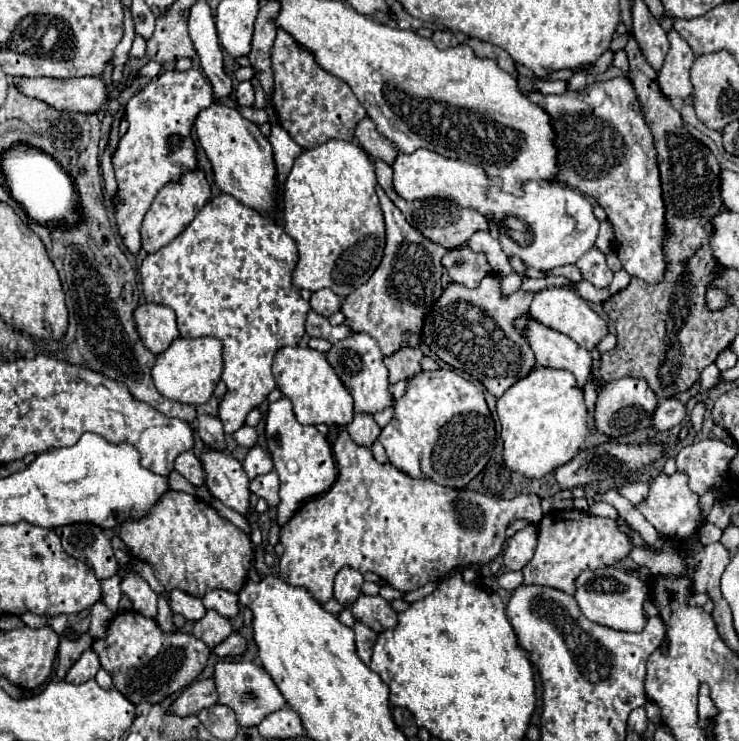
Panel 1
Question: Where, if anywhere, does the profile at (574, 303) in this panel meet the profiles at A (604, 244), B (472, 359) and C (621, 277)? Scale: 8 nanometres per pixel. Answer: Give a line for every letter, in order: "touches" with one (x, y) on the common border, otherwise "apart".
A: apart
B: touches (529, 307)
C: apart

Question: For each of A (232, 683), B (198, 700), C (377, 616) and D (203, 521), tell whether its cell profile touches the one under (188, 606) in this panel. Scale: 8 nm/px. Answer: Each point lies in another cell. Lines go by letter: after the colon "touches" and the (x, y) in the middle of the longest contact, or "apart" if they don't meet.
A: apart
B: apart
C: apart
D: touches (185, 592)

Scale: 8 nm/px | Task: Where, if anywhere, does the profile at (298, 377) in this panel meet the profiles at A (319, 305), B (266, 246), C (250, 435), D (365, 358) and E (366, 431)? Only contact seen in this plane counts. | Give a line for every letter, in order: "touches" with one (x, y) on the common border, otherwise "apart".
A: apart
B: touches (272, 362)
C: apart
D: touches (340, 381)
E: touches (350, 420)

